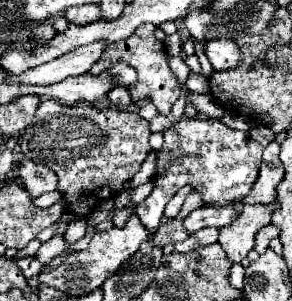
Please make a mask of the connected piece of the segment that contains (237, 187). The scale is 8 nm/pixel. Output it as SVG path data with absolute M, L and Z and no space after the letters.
M185 115L163 135L165 143L157 153L157 185L153 193L135 207L137 217L151 233L159 225L165 205L183 185L191 185L199 191L205 205L229 205L243 199L257 179L261 151L275 137L275 133L265 125L237 131L227 127L221 119L187 119Z

